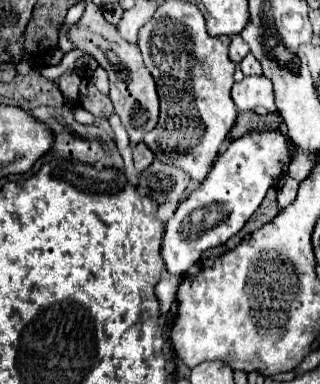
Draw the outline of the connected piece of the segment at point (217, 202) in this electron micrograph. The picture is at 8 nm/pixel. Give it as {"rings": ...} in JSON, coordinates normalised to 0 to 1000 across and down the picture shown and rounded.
{"rings":[[[781,339],[681,401],[650,464],[550,547],[519,583],[506,672],[544,719],[569,719],[619,682],[644,646],[694,641],[819,531],[844,484],[900,453],[900,359],[875,339]]]}

